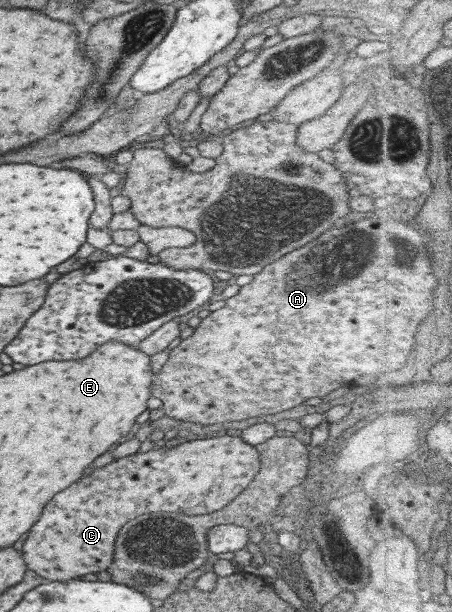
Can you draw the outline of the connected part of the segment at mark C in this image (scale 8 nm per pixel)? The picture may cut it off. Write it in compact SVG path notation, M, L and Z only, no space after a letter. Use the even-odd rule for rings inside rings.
M229 435L191 439L167 449L159 447L113 459L111 463L98 467L89 476L83 476L49 500L41 516L28 528L27 538L21 544L21 558L26 570L31 570L47 582L68 581L69 578L83 574L101 572L103 568L112 566L117 532L129 519L157 511L195 516L221 510L253 480L257 470L257 449L243 442L241 437Z

